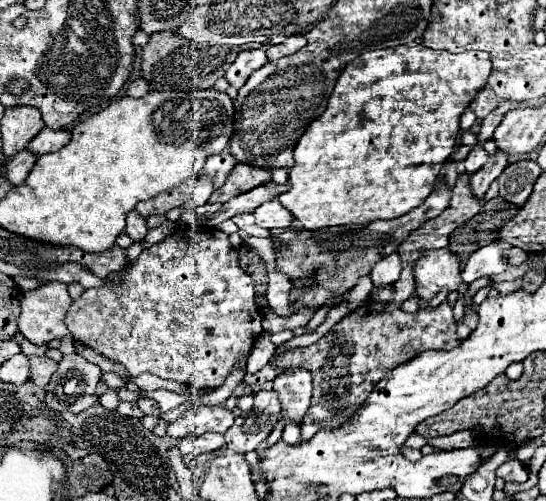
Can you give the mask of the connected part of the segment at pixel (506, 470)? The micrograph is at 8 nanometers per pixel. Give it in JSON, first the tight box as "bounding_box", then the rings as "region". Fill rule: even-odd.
{"bounding_box":[495,458,528,482],"region":[[[511,458],[495,471],[496,477],[503,478],[505,482],[526,482],[528,473],[517,458]]]}

